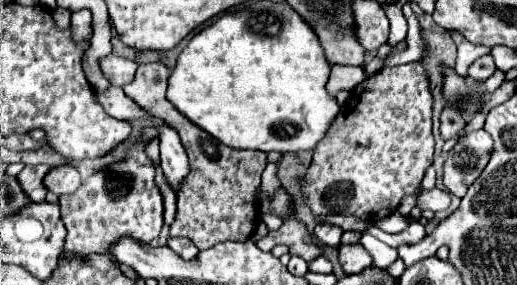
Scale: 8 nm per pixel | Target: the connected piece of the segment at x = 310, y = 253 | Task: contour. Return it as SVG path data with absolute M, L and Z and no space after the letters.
M298 218L284 220L282 228L278 232L270 232L262 240L256 242L256 246L262 252L270 252L276 244L286 244L290 248L290 254L300 254L304 260L314 260L320 254L320 248L314 240L314 236L306 230L306 226Z

